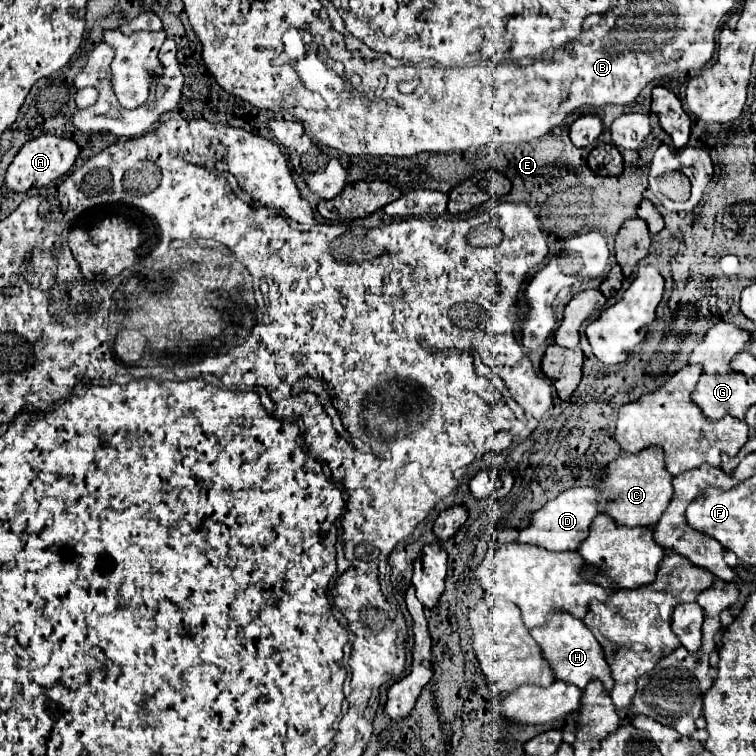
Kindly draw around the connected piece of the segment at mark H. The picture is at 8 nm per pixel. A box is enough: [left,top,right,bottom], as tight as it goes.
[531,612,613,690]

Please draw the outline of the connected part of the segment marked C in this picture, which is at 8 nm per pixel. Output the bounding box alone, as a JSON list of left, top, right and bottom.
[597,448,673,526]

